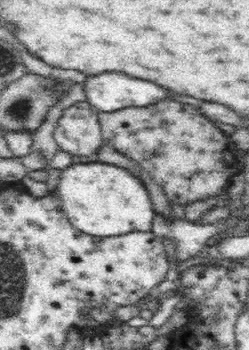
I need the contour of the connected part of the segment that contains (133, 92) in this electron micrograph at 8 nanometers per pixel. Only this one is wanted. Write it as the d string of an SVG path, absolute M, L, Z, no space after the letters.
M105 73L90 76L83 84L86 100L99 111L116 112L123 108L144 108L175 101L176 96L162 86L124 74Z

